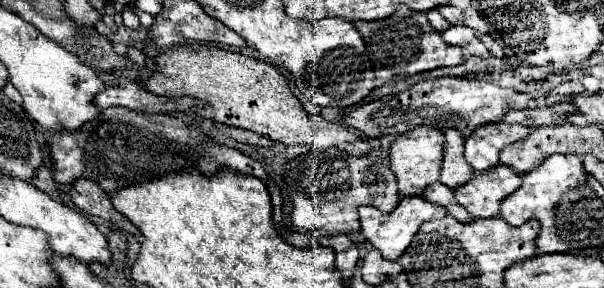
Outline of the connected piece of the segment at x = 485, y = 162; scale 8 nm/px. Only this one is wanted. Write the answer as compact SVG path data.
M493 123L477 129L467 141L465 141L465 159L475 171L489 171L497 165L499 153L515 143L523 141L529 135L529 127L523 125L509 125L509 123Z

